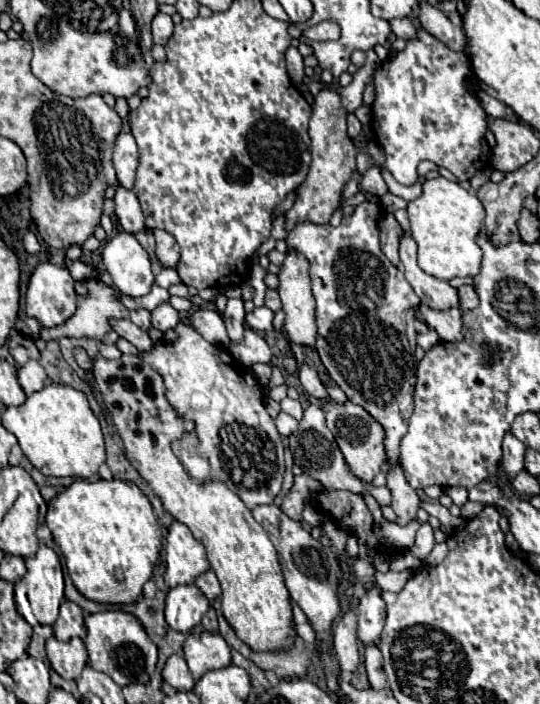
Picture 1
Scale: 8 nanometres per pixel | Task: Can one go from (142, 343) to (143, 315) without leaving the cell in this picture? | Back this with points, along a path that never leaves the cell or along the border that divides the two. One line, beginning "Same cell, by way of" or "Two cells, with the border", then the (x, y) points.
Two cells, with the border (129, 318), (135, 325), (137, 325), (137, 327), (140, 327), (141, 329), (143, 329), (143, 331), (147, 332)

